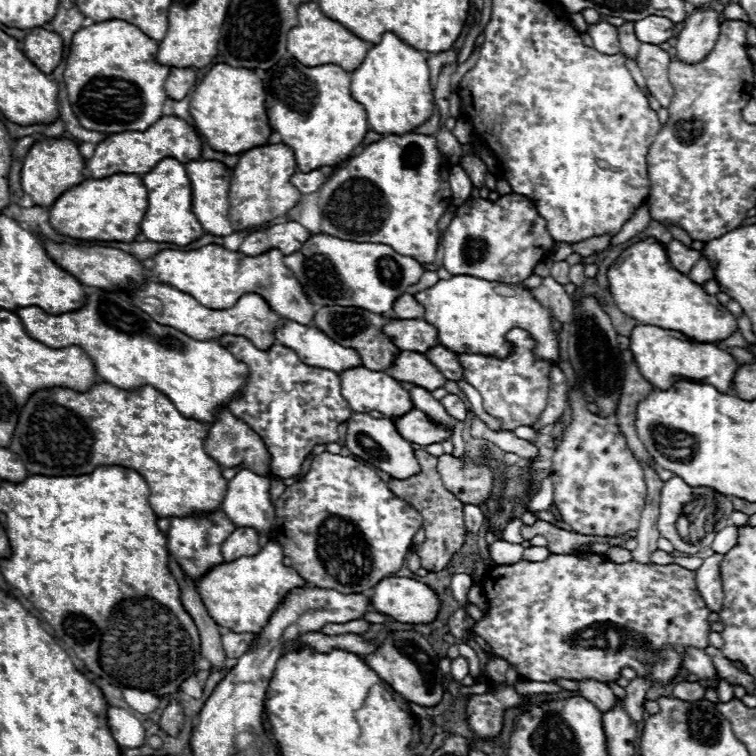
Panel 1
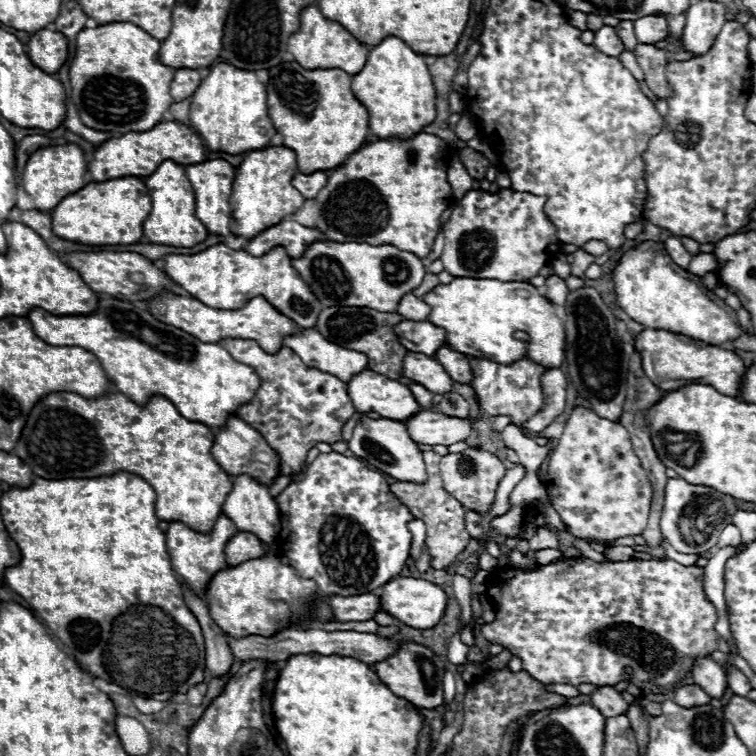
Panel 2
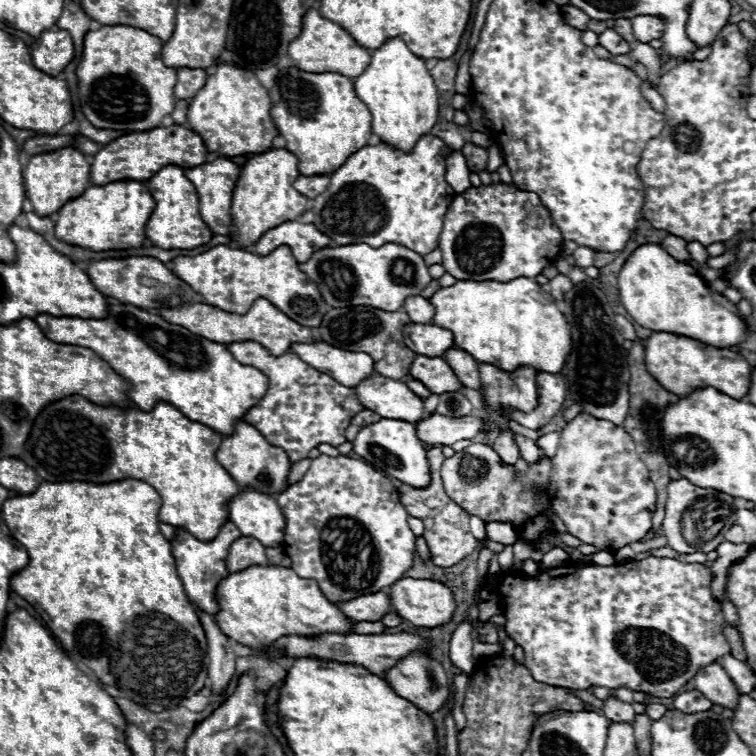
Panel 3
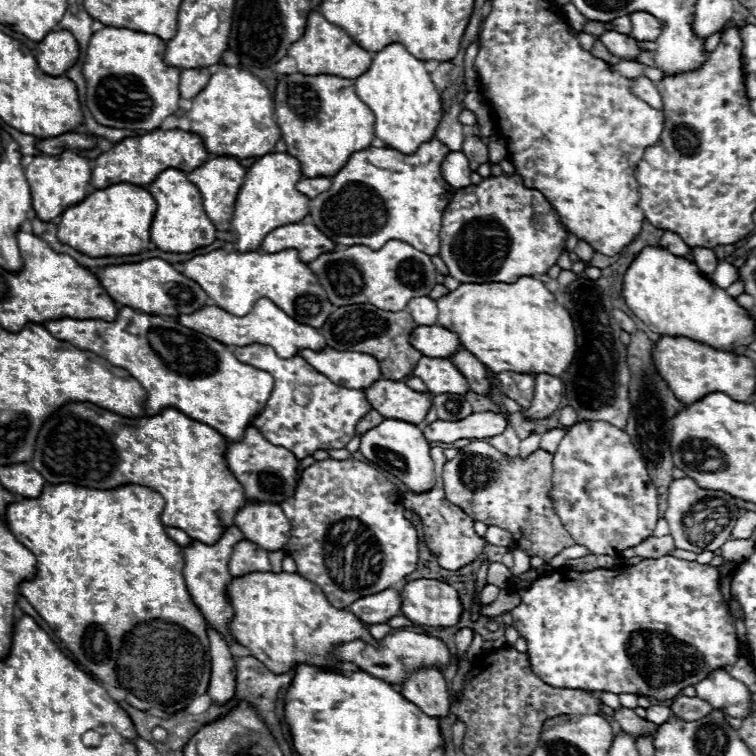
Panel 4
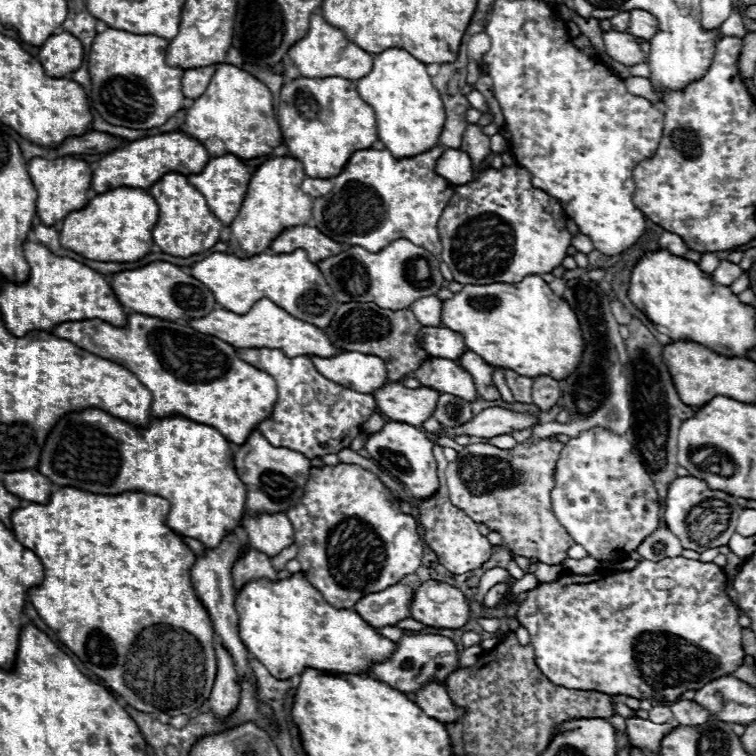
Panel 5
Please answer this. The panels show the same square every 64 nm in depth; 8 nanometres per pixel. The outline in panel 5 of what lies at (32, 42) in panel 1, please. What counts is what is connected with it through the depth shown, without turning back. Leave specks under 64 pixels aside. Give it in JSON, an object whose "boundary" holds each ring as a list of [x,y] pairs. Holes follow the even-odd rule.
{"boundary":[[[70,32],[54,34],[40,48],[38,60],[48,76],[64,78],[82,66],[84,48],[82,42]]]}

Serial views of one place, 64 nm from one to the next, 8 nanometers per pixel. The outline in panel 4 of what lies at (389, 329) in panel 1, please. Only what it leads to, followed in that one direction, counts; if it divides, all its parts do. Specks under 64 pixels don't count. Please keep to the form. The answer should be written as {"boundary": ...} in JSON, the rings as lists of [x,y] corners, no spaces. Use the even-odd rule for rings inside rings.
{"boundary":[[[418,326],[410,344],[428,358],[452,358],[462,348],[458,334],[442,326]]]}

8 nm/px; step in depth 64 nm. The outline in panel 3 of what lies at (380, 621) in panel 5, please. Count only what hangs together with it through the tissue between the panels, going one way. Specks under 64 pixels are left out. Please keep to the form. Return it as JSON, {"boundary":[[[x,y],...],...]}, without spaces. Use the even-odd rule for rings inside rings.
{"boundary":[[[376,592],[376,594],[348,600],[348,602],[340,604],[338,608],[354,622],[362,622],[362,620],[364,622],[378,622],[386,614],[392,612],[392,602],[390,602],[390,594]]]}

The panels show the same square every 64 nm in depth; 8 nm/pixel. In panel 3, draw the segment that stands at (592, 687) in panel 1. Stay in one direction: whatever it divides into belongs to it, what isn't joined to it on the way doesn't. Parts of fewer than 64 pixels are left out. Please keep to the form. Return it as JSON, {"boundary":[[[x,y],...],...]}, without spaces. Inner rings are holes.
{"boundary":[[[612,696],[610,700],[606,700],[606,702],[604,702],[602,712],[606,714],[606,718],[608,718],[608,720],[614,720],[614,722],[628,722],[628,724],[632,724],[632,722],[634,722],[634,718],[636,718],[636,714],[634,714],[632,706],[630,706],[630,704],[620,702],[616,696]]]}

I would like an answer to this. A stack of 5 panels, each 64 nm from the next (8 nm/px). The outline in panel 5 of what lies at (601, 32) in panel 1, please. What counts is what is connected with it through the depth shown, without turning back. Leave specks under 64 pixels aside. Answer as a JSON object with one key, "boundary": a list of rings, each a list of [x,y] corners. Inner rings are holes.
{"boundary":[[[616,30],[604,32],[604,46],[606,46],[606,52],[620,64],[634,66],[644,62],[644,52],[640,44],[628,32],[616,32]]]}

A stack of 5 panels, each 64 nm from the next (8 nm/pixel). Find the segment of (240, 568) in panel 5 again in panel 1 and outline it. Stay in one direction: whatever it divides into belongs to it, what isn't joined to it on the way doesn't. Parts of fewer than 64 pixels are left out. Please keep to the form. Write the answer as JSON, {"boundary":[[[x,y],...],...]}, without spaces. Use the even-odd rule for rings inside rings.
{"boundary":[[[236,528],[222,544],[222,554],[226,562],[238,560],[240,556],[252,556],[260,552],[258,532],[252,528]]]}

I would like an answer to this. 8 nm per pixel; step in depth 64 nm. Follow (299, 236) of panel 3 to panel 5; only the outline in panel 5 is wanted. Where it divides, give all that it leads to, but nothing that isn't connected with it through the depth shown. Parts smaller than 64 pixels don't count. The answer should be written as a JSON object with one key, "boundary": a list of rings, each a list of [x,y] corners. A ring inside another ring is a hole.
{"boundary":[[[294,226],[284,230],[270,246],[270,250],[274,252],[292,252],[296,248],[306,250],[312,262],[320,262],[320,258],[330,258],[332,254],[340,254],[340,250],[344,250],[344,244],[330,240],[318,228]]]}

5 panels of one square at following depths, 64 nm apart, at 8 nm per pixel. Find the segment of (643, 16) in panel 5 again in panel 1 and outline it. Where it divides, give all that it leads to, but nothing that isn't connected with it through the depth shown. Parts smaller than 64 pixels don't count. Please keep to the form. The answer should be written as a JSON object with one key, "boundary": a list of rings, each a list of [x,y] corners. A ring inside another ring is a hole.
{"boundary":[[[648,16],[634,22],[634,34],[640,42],[646,44],[662,44],[678,34],[676,26],[662,16]]]}

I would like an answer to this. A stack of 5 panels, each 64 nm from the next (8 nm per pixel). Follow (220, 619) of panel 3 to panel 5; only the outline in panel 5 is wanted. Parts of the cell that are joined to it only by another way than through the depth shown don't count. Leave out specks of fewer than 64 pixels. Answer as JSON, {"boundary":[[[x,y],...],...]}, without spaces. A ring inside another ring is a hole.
{"boundary":[[[302,574],[278,582],[266,578],[248,582],[236,596],[236,612],[244,646],[280,680],[300,676],[306,668],[370,674],[372,664],[384,662],[384,658],[390,658],[396,650],[396,644],[380,636],[358,612],[332,608]]]}

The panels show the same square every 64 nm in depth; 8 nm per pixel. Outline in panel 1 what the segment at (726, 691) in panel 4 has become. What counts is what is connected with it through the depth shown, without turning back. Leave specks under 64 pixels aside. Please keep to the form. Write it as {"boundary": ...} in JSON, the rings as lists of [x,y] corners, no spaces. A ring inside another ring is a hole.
{"boundary":[[[690,648],[684,658],[684,668],[696,676],[696,680],[708,680],[710,688],[718,688],[718,674],[712,666],[712,660],[704,650]]]}

